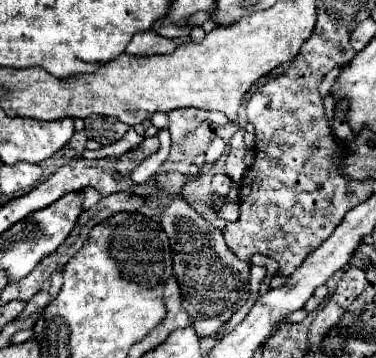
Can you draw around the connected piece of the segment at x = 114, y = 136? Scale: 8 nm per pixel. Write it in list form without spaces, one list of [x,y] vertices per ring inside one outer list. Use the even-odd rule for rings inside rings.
[[[90,115],[84,119],[84,131],[88,139],[94,139],[102,145],[110,145],[118,141],[130,127],[124,125],[120,119],[114,117],[102,117],[102,115]]]

